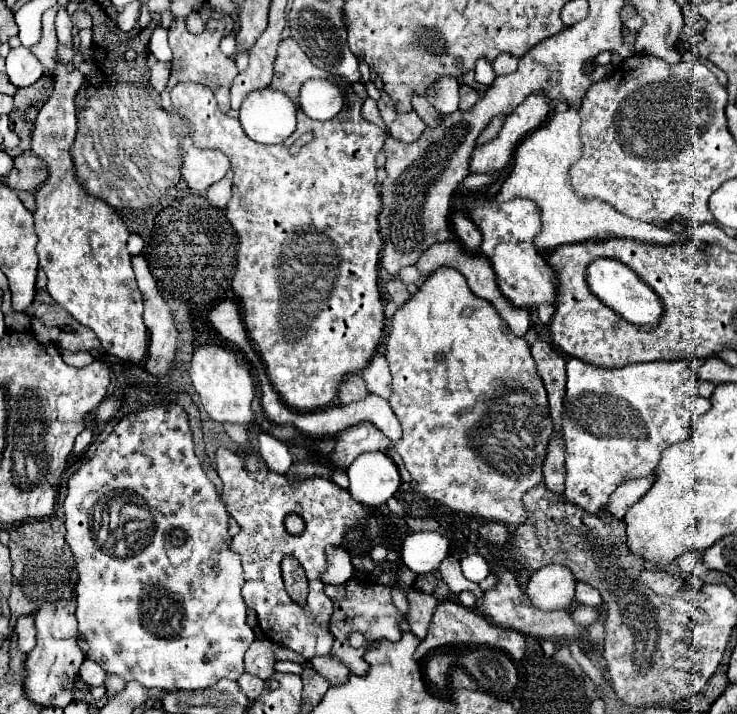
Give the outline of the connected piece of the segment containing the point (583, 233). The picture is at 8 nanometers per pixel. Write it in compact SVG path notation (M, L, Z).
M571 109L567 113L553 113L541 127L533 133L525 135L525 139L515 149L513 169L503 181L495 201L505 203L517 197L531 199L541 211L541 231L535 237L537 249L553 249L565 243L583 243L585 239L601 237L631 237L657 245L673 245L685 241L687 235L677 235L667 229L659 229L651 223L643 223L631 217L617 213L611 205L599 199L579 199L569 183L569 169L581 155L581 139L579 139L579 113Z

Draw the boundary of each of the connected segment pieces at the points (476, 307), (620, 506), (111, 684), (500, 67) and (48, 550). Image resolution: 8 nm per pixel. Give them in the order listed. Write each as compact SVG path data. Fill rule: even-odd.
M441 267L431 277L427 277L427 281L419 287L419 291L395 313L395 317L391 321L391 333L387 339L385 357L389 361L389 369L393 375L393 395L391 395L389 403L403 427L403 437L401 437L401 441L397 441L393 445L393 449L401 455L405 469L413 477L413 483L415 483L413 493L421 499L435 499L453 511L461 511L461 513L485 519L485 521L497 521L497 523L505 523L505 525L521 525L527 519L527 511L523 507L523 495L529 489L543 483L541 467L547 457L547 445L553 435L553 419L549 413L547 391L543 387L541 377L537 375L529 345L521 337L515 337L511 333L511 329L507 327L507 323L503 323L503 319L497 315L497 311L491 303L485 303L483 299L479 299L471 293L465 277L459 271L455 271L451 267Z
M651 475L651 477L643 477L643 479L629 479L623 485L619 485L617 491L609 499L607 513L613 515L615 519L623 519L627 507L637 503L647 493L647 489L653 485L653 479L655 477Z
M107 675L105 677L105 687L107 687L107 697L113 697L113 695L117 695L117 693L123 691L125 683L117 675Z
M501 53L501 55L493 61L493 71L495 71L495 75L507 75L507 73L513 73L515 69L517 69L517 57L515 57L515 55Z
M57 509L47 519L41 521L27 521L19 529L11 531L11 561L13 561L13 589L9 595L11 617L19 615L33 615L39 609L39 603L47 599L61 599L63 595L75 595L75 583L51 583L55 575L67 575L67 571L75 569L71 549L65 541L65 523L63 511Z

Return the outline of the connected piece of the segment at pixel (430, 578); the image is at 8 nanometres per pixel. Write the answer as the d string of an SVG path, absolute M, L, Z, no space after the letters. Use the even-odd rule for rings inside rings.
M427 573L427 575L419 575L415 579L415 587L423 593L433 593L437 589L437 583L439 583L439 577L435 573Z

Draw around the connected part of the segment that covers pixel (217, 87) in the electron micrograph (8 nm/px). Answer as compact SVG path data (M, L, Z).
M221 17L221 19L211 19L201 35L193 35L193 33L187 31L183 19L175 19L175 21L171 23L171 29L169 29L169 45L171 45L173 55L183 61L185 69L179 71L179 73L173 73L171 79L169 79L169 87L161 93L161 97L163 97L163 107L165 107L165 109L171 109L171 99L169 99L171 87L173 87L175 83L181 83L181 81L205 83L205 85L211 87L211 91L215 93L215 99L217 99L219 107L221 107L221 109L229 109L229 87L231 87L231 83L233 83L233 79L235 79L235 75L237 75L239 71L237 71L235 61L229 59L227 55L223 55L221 49L219 49L219 43L221 43L221 39L223 39L223 35L225 35L225 27L227 27L227 23L225 23L223 17Z

